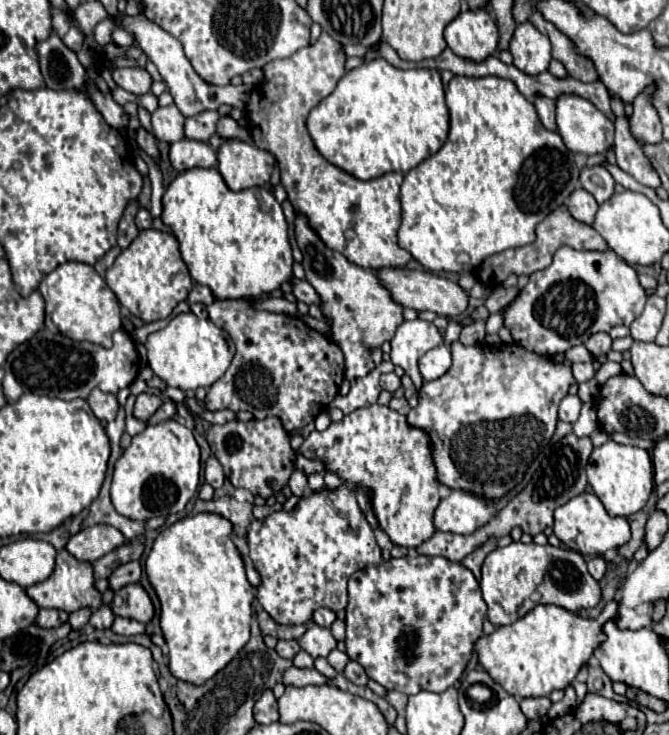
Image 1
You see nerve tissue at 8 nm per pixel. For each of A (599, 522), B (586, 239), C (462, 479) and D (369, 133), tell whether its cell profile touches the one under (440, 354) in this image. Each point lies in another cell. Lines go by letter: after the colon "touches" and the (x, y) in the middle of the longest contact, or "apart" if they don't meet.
A: apart
B: apart
C: touches (447, 371)
D: apart

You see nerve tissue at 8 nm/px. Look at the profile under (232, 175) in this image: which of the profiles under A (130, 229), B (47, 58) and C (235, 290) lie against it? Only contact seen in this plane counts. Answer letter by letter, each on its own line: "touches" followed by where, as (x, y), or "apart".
A: apart
B: apart
C: touches (239, 189)

